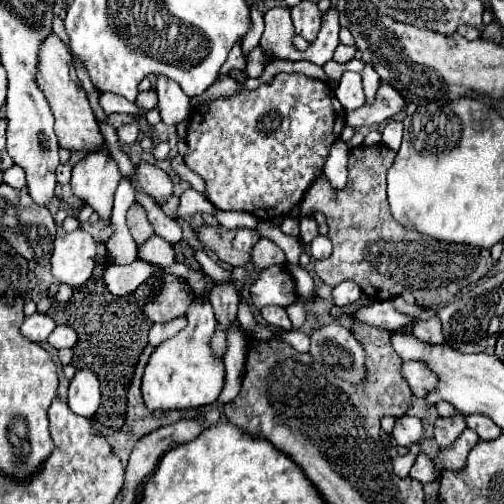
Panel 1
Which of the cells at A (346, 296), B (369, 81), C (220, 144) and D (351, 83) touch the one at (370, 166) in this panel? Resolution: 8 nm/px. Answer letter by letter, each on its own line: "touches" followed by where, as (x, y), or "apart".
A: touches (353, 281)
B: apart
C: touches (310, 186)
D: apart

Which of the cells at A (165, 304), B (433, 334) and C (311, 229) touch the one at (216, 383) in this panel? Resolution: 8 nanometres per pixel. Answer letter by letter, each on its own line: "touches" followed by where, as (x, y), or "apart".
A: touches (188, 307)
B: apart
C: apart

